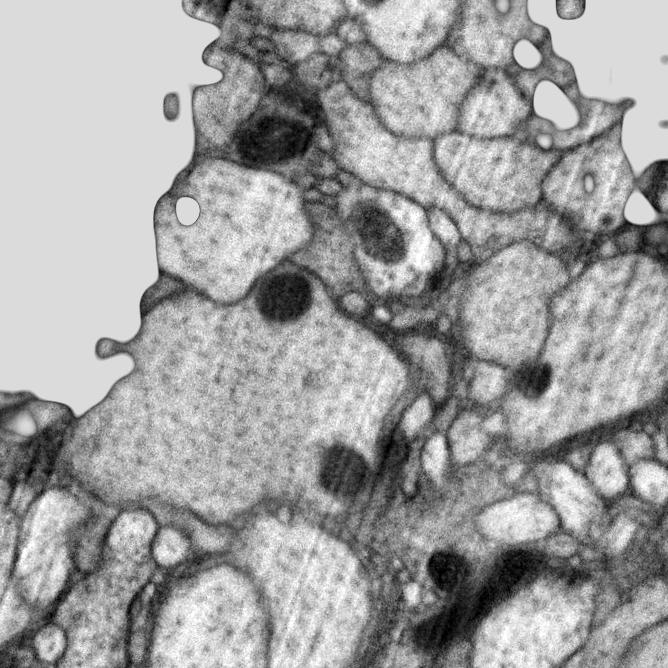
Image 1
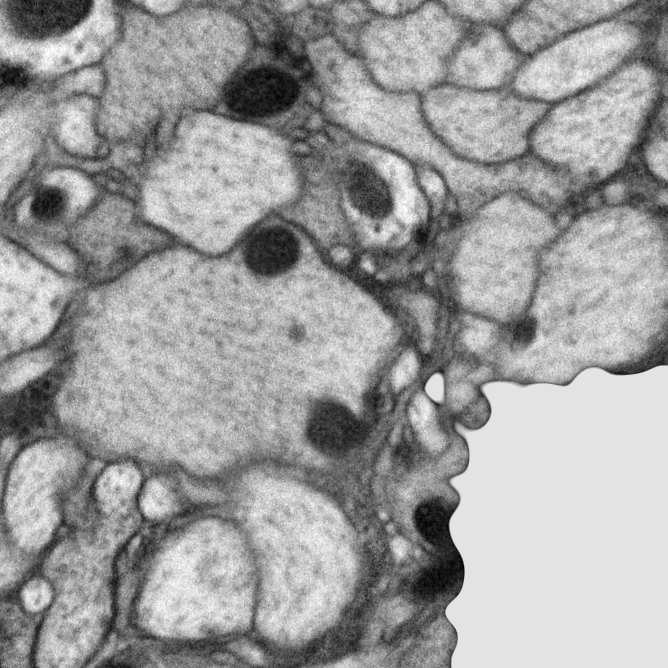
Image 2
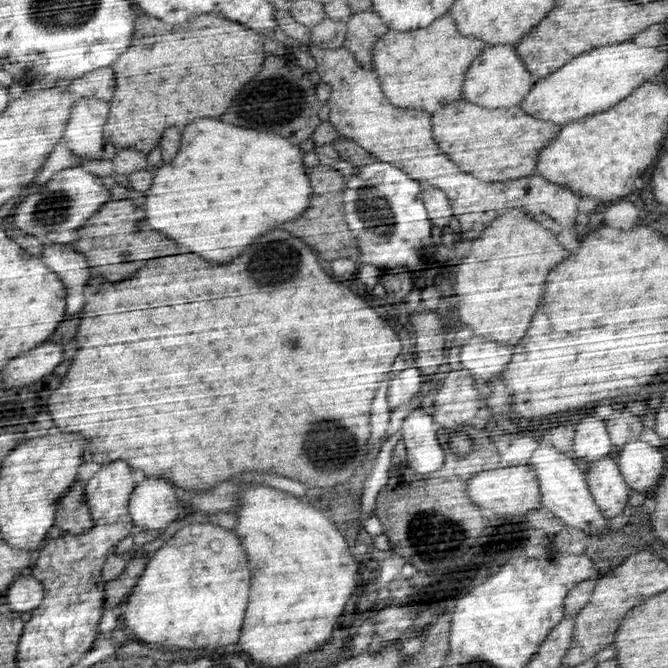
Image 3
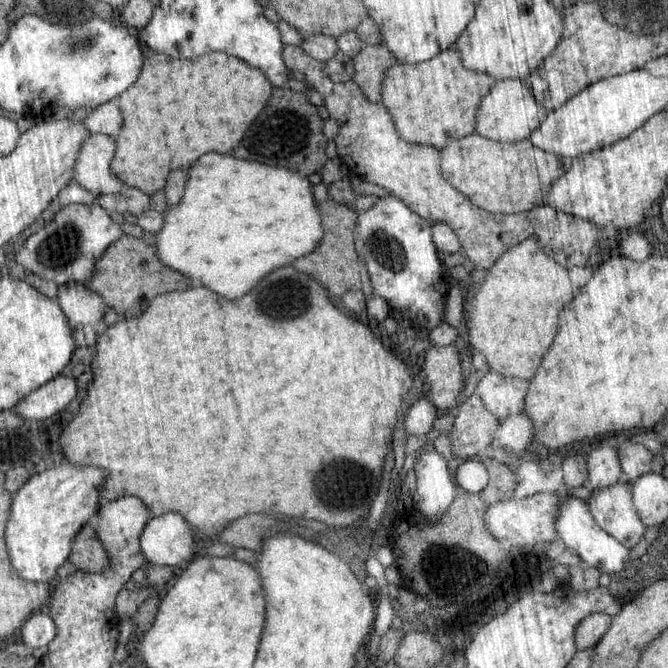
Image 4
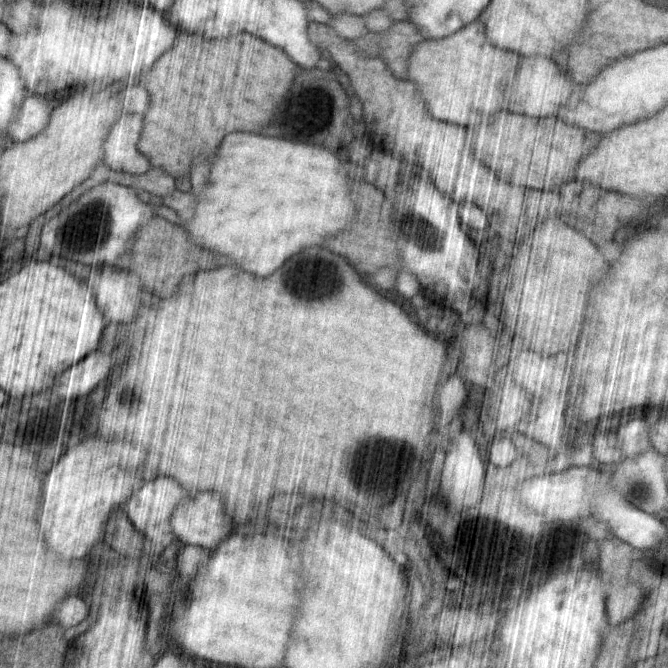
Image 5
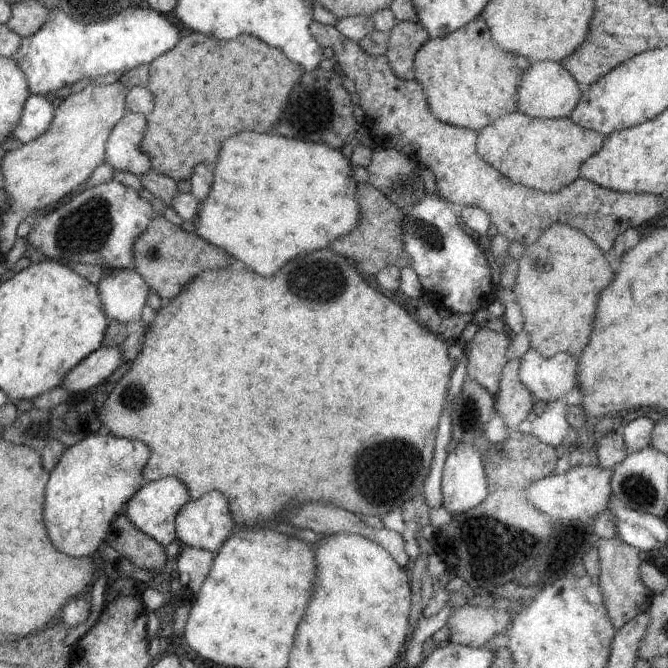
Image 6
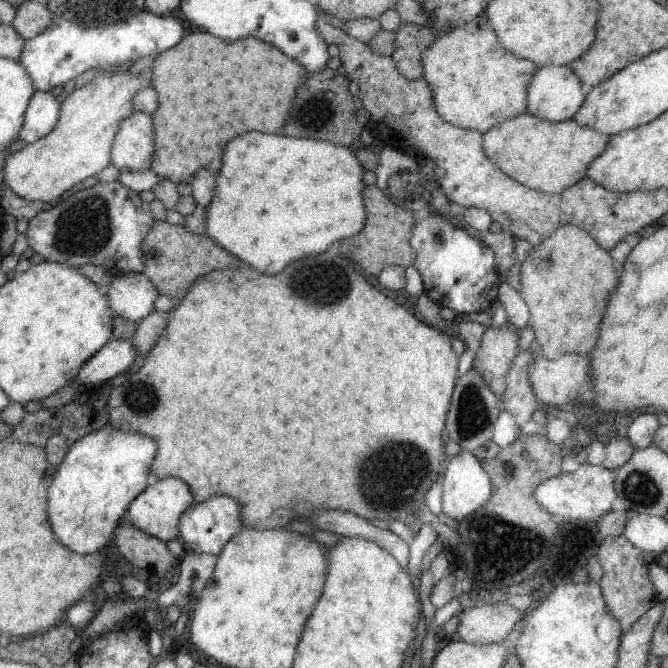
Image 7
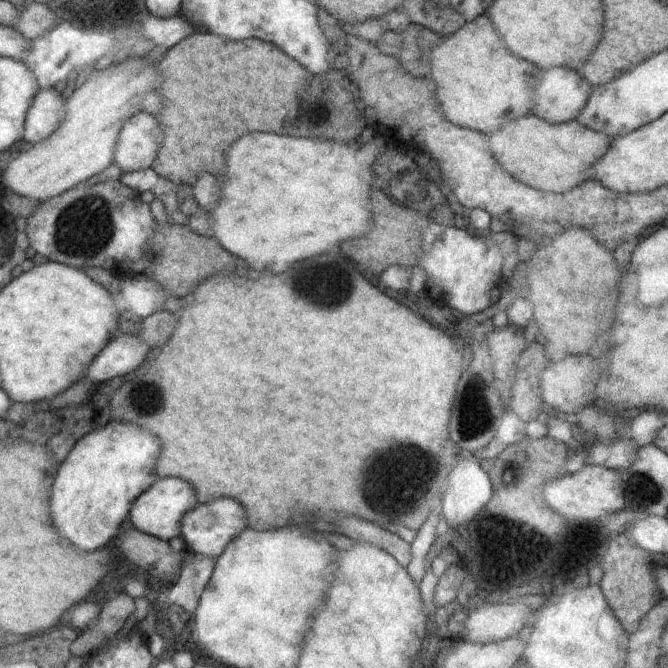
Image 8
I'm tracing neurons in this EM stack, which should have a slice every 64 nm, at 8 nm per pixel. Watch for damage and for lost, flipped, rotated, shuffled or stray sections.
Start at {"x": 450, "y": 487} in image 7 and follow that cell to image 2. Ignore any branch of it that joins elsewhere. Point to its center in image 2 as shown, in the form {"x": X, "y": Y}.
{"x": 423, "y": 413}

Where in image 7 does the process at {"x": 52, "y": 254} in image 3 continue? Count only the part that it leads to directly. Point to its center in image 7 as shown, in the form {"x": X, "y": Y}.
{"x": 133, "y": 295}

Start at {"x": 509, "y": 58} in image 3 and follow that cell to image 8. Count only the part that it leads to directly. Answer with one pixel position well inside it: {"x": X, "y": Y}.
{"x": 563, "y": 93}

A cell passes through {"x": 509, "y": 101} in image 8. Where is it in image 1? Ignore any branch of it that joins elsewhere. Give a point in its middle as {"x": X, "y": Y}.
{"x": 421, "y": 100}

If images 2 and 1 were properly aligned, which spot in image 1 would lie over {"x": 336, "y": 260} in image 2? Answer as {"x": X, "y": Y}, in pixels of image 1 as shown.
{"x": 350, "y": 307}

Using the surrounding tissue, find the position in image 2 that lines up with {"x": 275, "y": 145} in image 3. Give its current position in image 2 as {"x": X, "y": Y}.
{"x": 270, "y": 135}

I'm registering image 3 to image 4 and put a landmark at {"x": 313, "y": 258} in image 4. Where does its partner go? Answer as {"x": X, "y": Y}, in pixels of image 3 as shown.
{"x": 306, "y": 224}

